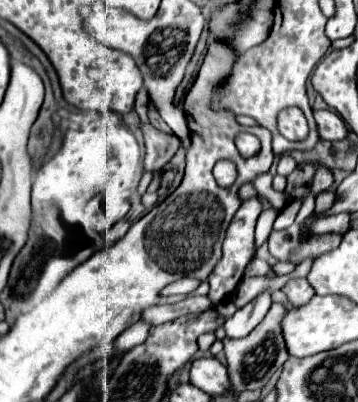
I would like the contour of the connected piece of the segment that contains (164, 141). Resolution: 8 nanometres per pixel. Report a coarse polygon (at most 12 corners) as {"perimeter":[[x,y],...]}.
{"perimeter":[[142,118],[146,170],[160,170],[178,150],[180,140],[152,128]]}

